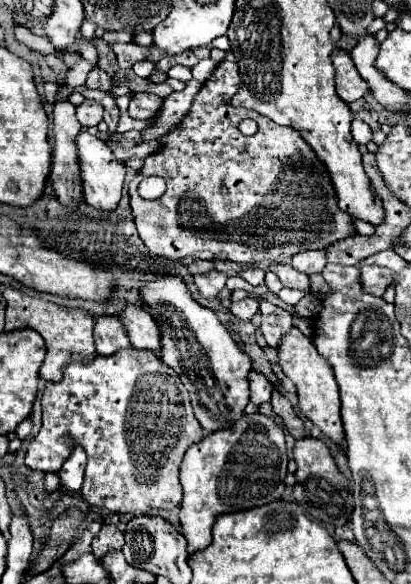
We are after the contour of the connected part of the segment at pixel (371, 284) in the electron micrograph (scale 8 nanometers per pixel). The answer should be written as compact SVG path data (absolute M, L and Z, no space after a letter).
M364 266L362 268L360 284L362 284L364 292L382 296L384 290L390 286L390 282L392 282L392 270L380 268L380 266Z

